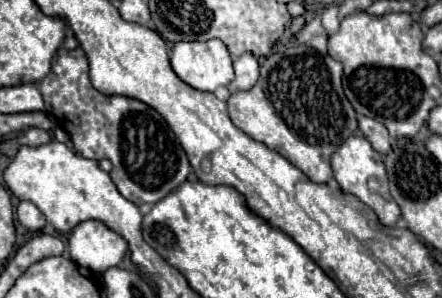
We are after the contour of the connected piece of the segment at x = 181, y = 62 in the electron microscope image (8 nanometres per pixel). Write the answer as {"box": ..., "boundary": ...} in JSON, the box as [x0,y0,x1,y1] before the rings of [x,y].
{"box":[170,40,234,92],"boundary":[[[220,40],[176,42],[170,50],[170,64],[182,82],[202,92],[228,86],[234,78],[232,58]]]}

